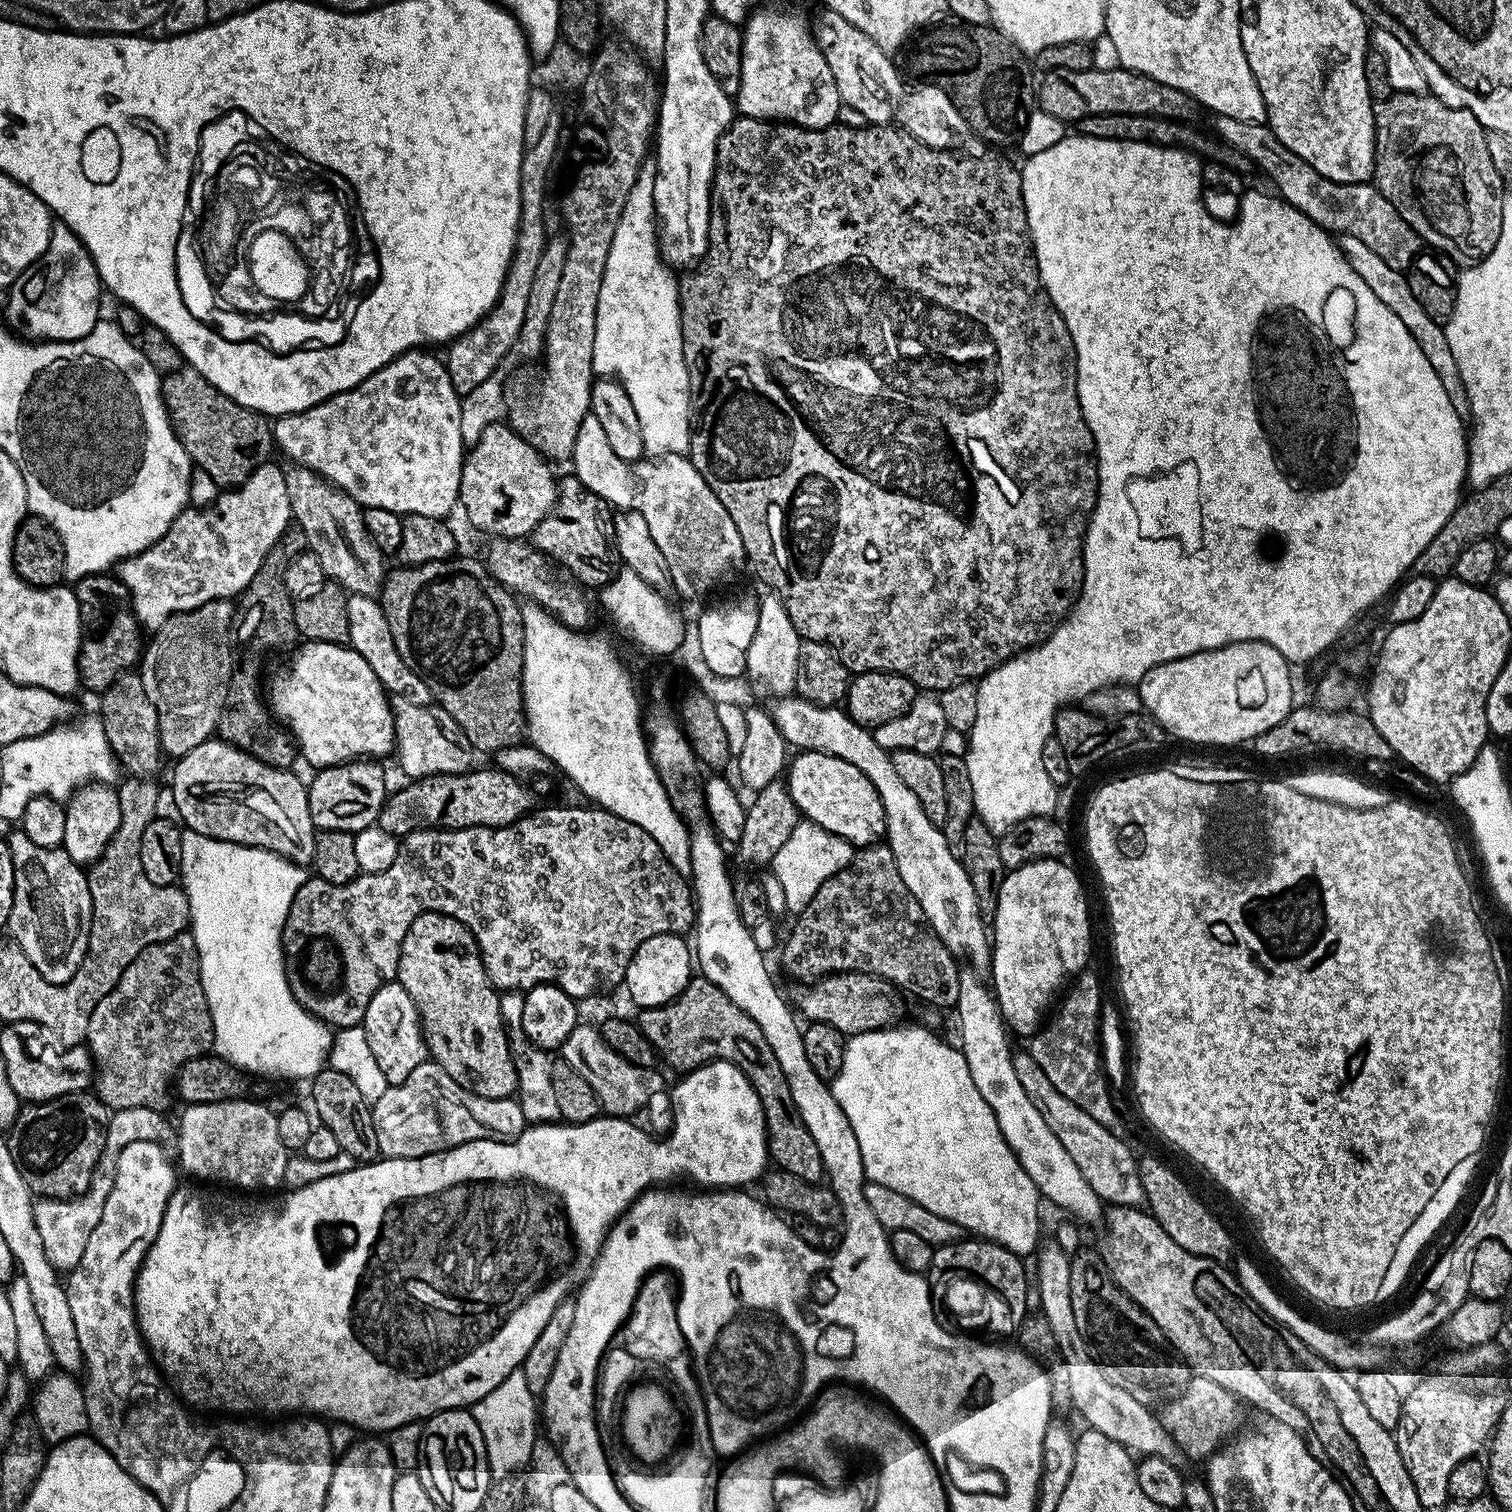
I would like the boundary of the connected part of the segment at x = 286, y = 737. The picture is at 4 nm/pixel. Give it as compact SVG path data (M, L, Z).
M252 664L239 665L238 671L233 675L228 687L228 702L220 720L216 724L216 732L219 739L232 744L238 750L258 758L271 768L285 770L293 767L292 763L298 760L298 749L291 732L281 726L274 719L265 697L260 696L260 672Z

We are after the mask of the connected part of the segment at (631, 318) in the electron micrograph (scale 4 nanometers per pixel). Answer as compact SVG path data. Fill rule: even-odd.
M655 167L641 168L638 178L634 182L634 190L626 198L626 206L622 210L622 218L618 222L618 230L614 230L614 238L610 242L610 254L606 258L606 270L602 274L602 286L598 294L596 307L596 333L594 334L594 358L592 370L597 377L615 378L624 385L626 394L630 394L630 402L634 402L634 411L638 414L638 422L642 422L642 442L645 453L649 457L683 456L687 453L690 443L690 397L688 394L688 367L684 361L684 347L682 346L682 330L680 329L680 289L677 277L672 277L669 265L660 254L660 241L658 239L658 221L656 207L654 206L654 182L656 181Z

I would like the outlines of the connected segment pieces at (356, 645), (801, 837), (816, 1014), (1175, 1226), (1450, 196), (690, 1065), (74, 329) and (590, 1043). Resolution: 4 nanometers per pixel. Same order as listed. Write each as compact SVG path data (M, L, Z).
M349 595L346 606L346 618L349 622L350 634L348 644L362 658L366 658L370 670L380 679L380 685L384 691L392 696L407 698L410 702L419 704L433 703L432 691L428 689L428 684L406 662L402 662L402 654L398 654L398 646L394 646L394 634L390 634L390 622L386 622L384 607L380 605L379 599L370 596Z
M801 819L798 826L794 826L794 834L786 838L786 843L778 854L774 854L770 865L771 875L782 882L782 891L786 894L786 906L788 912L799 914L807 906L810 898L818 894L822 882L826 882L834 874L838 874L843 868L852 862L854 845L844 840L841 836L830 834L822 830L814 822Z
M834 972L807 986L800 986L794 999L794 1008L805 1021L829 1023L847 1038L879 1028L893 1027L899 1021L896 1019L904 1012L899 995L901 993L897 985L873 973Z
M1152 1156L1141 1159L1138 1167L1147 1211L1160 1223L1162 1230L1166 1230L1166 1234L1170 1234L1170 1238L1182 1246L1182 1250L1217 1262L1233 1259L1232 1236L1227 1226L1216 1220L1215 1214L1192 1193L1191 1186L1174 1169L1167 1168L1162 1161Z
M1397 92L1385 100L1375 101L1374 118L1376 119L1376 157L1372 171L1374 187L1380 191L1382 198L1386 198L1386 202L1390 202L1390 206L1394 206L1394 210L1398 210L1398 214L1402 214L1404 221L1417 232L1421 241L1429 249L1449 256L1457 266L1479 264L1498 242L1498 234L1502 230L1502 202L1506 195L1506 189L1504 183L1500 181L1498 170L1494 170L1494 161L1490 158L1490 150L1486 150L1488 132L1484 125L1478 122L1478 118L1474 118L1474 114L1470 110L1451 108L1440 101L1437 96L1418 92Z
M692 978L672 1001L653 1008L641 1008L634 1019L642 1034L650 1038L657 1057L677 1068L677 1073L693 1072L712 1060L737 1064L762 1102L764 1122L768 1125L768 1155L775 1167L782 1172L798 1174L798 1178L811 1184L823 1181L826 1157L822 1145L819 1140L810 1138L810 1130L806 1130L806 1122L802 1122L794 1094L790 1094L790 1082L786 1074L782 1074L782 1066L778 1066L770 1042L766 1042L758 1022L734 1006L734 1002L730 1002L714 982Z
M53 223L48 249L7 289L7 327L32 342L80 340L101 319L100 292L100 275L84 243L64 224Z
M584 1022L577 1023L576 1029L570 1034L570 1038L566 1038L566 1042L560 1045L558 1052L567 1064L574 1066L574 1070L578 1070L578 1074L582 1074L582 1078L586 1078L586 1082L590 1082L590 1090L594 1090L594 1094L598 1094L600 1107L607 1115L632 1118L635 1117L635 1112L644 1112L652 1104L656 1113L653 1114L652 1121L646 1124L647 1131L652 1134L667 1134L672 1131L670 1096L666 1091L666 1084L664 1088L664 1080L659 1076L659 1071L656 1068L639 1068L626 1062L626 1058L614 1054L614 1050L610 1050L610 1046L606 1046L599 1027L592 1025L591 1028Z

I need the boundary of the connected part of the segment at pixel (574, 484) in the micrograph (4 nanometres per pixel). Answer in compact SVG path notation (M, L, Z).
M568 474L565 480L559 481L556 505L530 533L530 543L561 569L571 573L581 585L608 584L621 571L622 561L616 545L616 521L609 517L607 520L603 510L595 494L584 488L575 474Z

